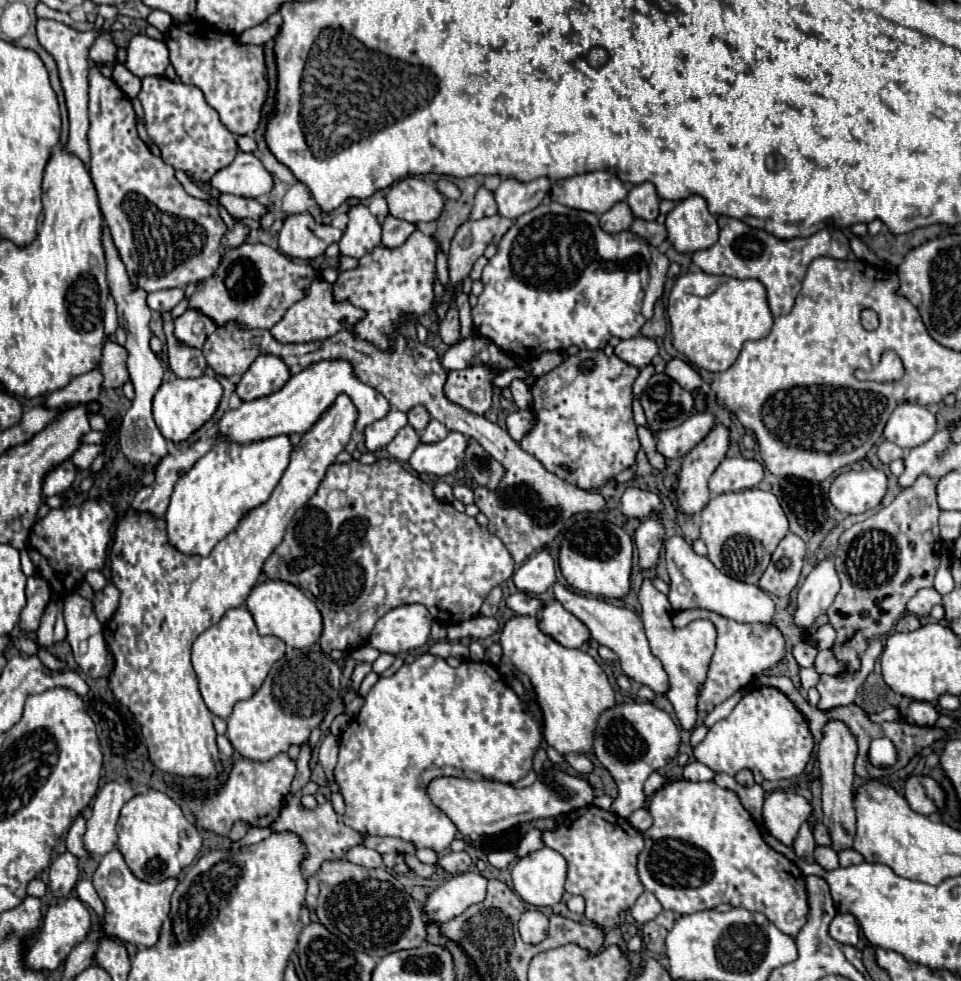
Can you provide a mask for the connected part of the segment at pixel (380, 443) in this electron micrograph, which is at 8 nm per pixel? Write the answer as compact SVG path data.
M393 408L385 418L369 424L363 430L363 434L365 434L365 448L369 452L377 452L377 450L385 448L405 424L407 424L407 414Z

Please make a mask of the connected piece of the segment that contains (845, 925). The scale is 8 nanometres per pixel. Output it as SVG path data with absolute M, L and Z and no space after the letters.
M837 914L829 926L831 938L835 938L841 944L857 946L859 942L859 926L857 920L851 914Z

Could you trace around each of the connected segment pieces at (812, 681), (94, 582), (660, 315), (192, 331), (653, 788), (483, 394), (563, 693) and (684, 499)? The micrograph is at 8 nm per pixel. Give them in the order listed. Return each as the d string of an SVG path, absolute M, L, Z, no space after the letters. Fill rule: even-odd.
M811 666L811 668L801 668L801 670L799 670L799 676L801 676L801 686L803 686L805 690L815 688L817 682L819 682L819 672L817 672L813 666Z
M93 570L93 572L89 572L85 580L87 580L89 584L91 584L91 588L93 588L93 592L99 592L99 590L103 590L103 588L105 588L105 584L107 584L107 580L105 580L105 576L103 576L101 572L97 572L97 570Z
M663 304L655 306L655 314L651 320L645 322L645 326L641 328L641 334L647 336L647 338L659 338L663 336L667 330L667 322L665 322L665 308Z
M187 310L179 318L175 318L175 338L187 346L203 348L203 342L209 334L213 334L217 324L205 314L197 314L197 310Z
M653 772L649 778L647 778L647 782L645 782L645 788L643 788L643 792L647 794L647 796L651 796L651 794L655 794L661 786L665 784L665 778L661 776L661 774L657 774L657 772Z
M487 366L453 370L445 382L445 396L475 414L485 414L485 410L491 408L491 380L493 370Z
M513 616L503 626L499 642L503 648L503 658L531 678L537 704L543 712L543 736L547 744L561 756L571 752L591 752L597 718L607 708L615 706L615 692L601 666L587 652L565 648L551 636L545 636L533 616Z
M717 424L711 434L683 458L677 484L677 500L685 514L699 514L707 506L711 498L707 480L725 458L727 448L729 430L723 424Z

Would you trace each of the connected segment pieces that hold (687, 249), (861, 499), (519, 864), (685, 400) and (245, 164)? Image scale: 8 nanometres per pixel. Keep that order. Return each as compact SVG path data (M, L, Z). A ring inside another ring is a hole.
M689 196L681 200L665 220L667 240L681 254L693 254L713 246L719 238L717 220L707 210L707 202L701 196Z
M847 470L833 480L829 500L843 514L863 514L883 500L885 490L887 476L883 470Z
M541 848L519 858L511 868L511 876L515 892L529 906L555 906L565 892L567 862L553 848Z
M653 374L647 388L641 394L641 406L647 416L647 428L651 432L661 432L683 424L691 410L693 398L687 390L681 390L667 374Z
M239 152L227 168L211 178L211 186L221 194L257 198L273 190L273 176L255 154Z

